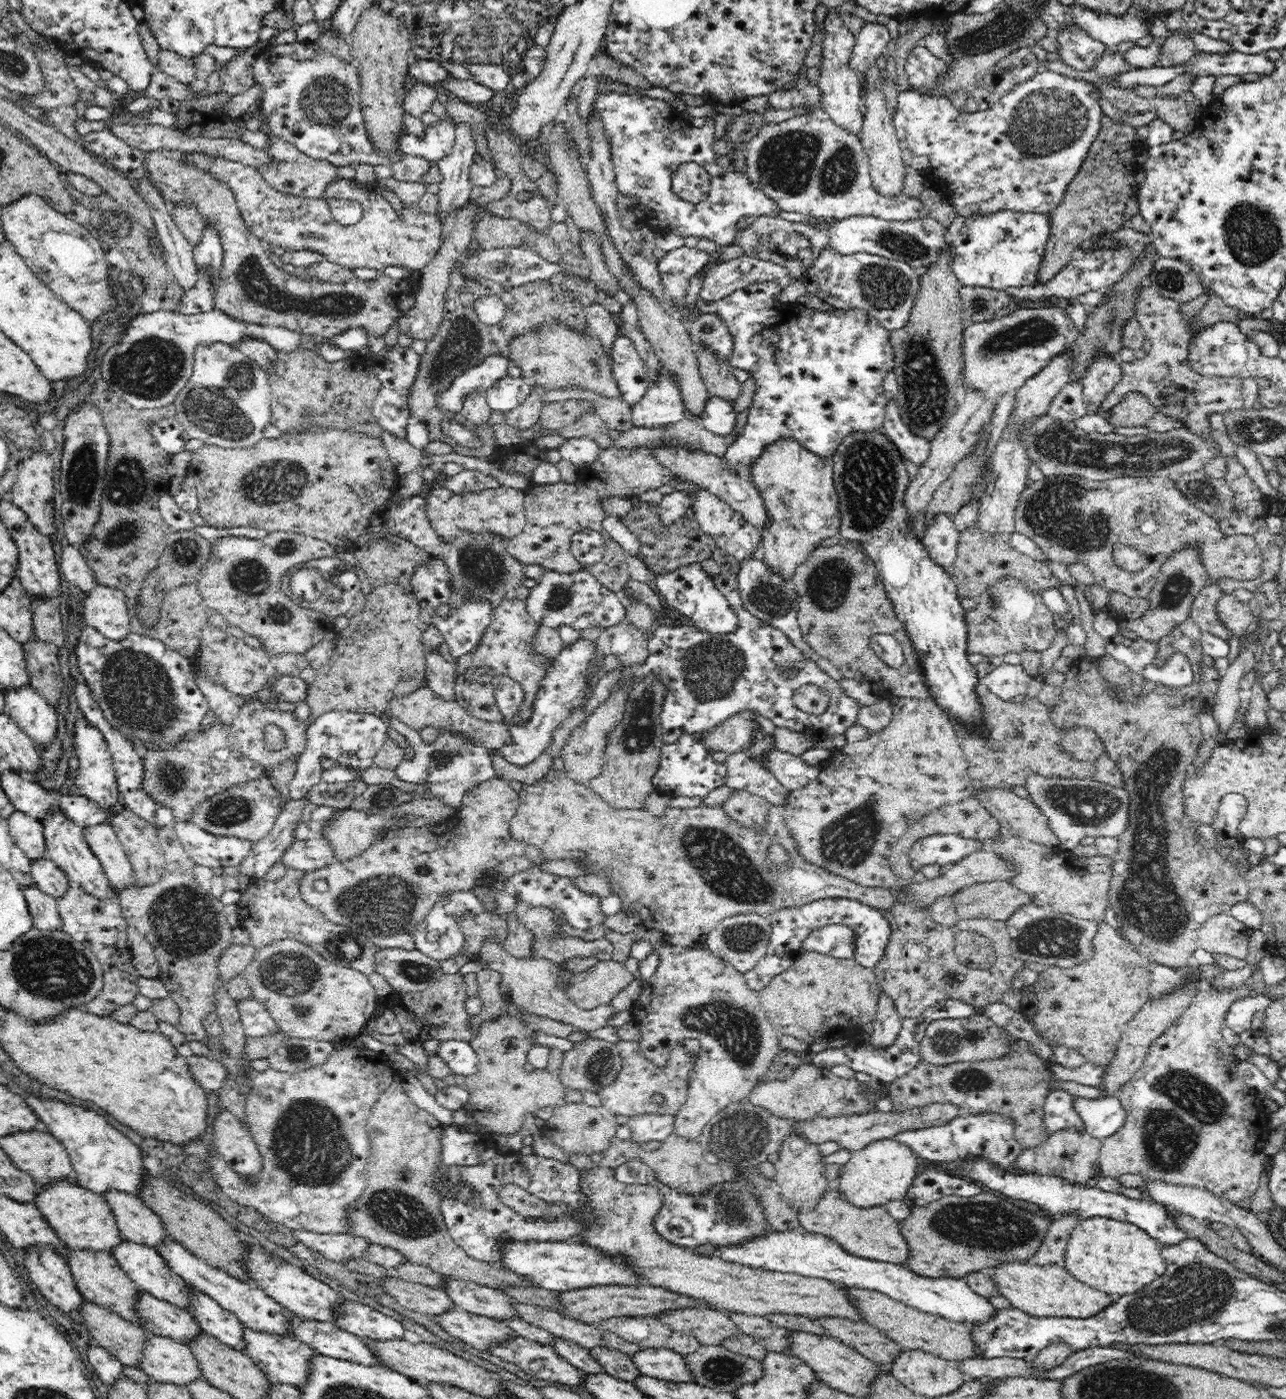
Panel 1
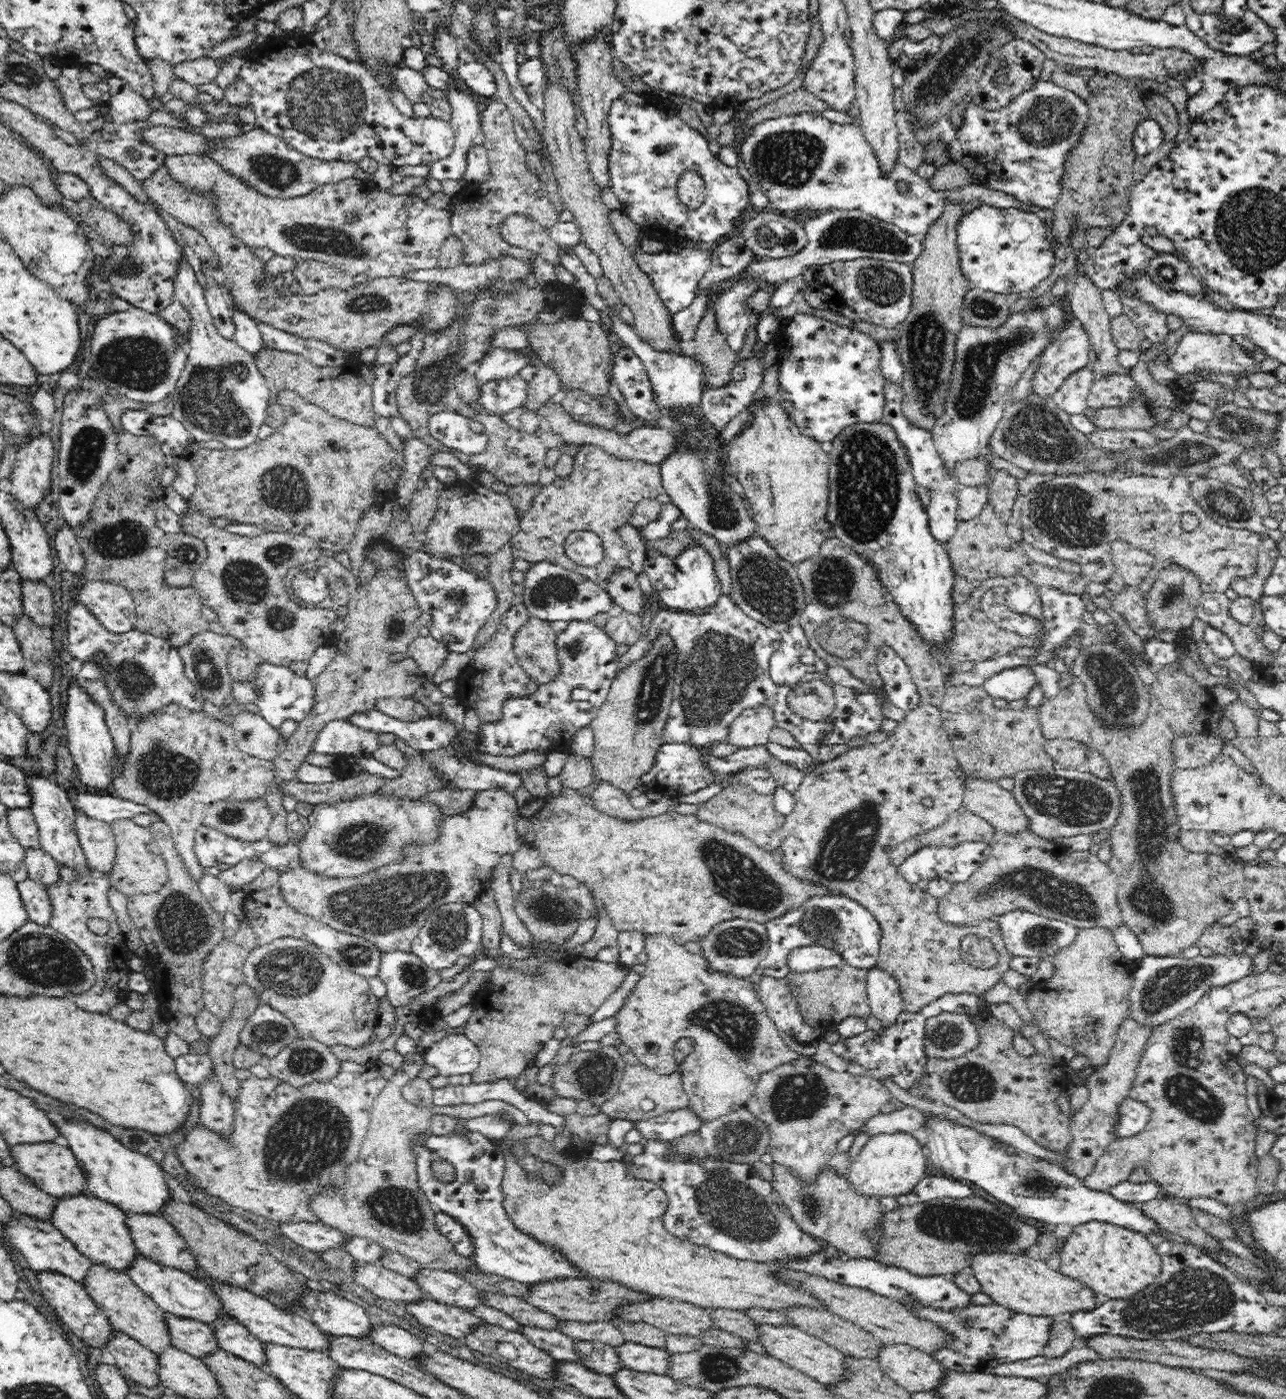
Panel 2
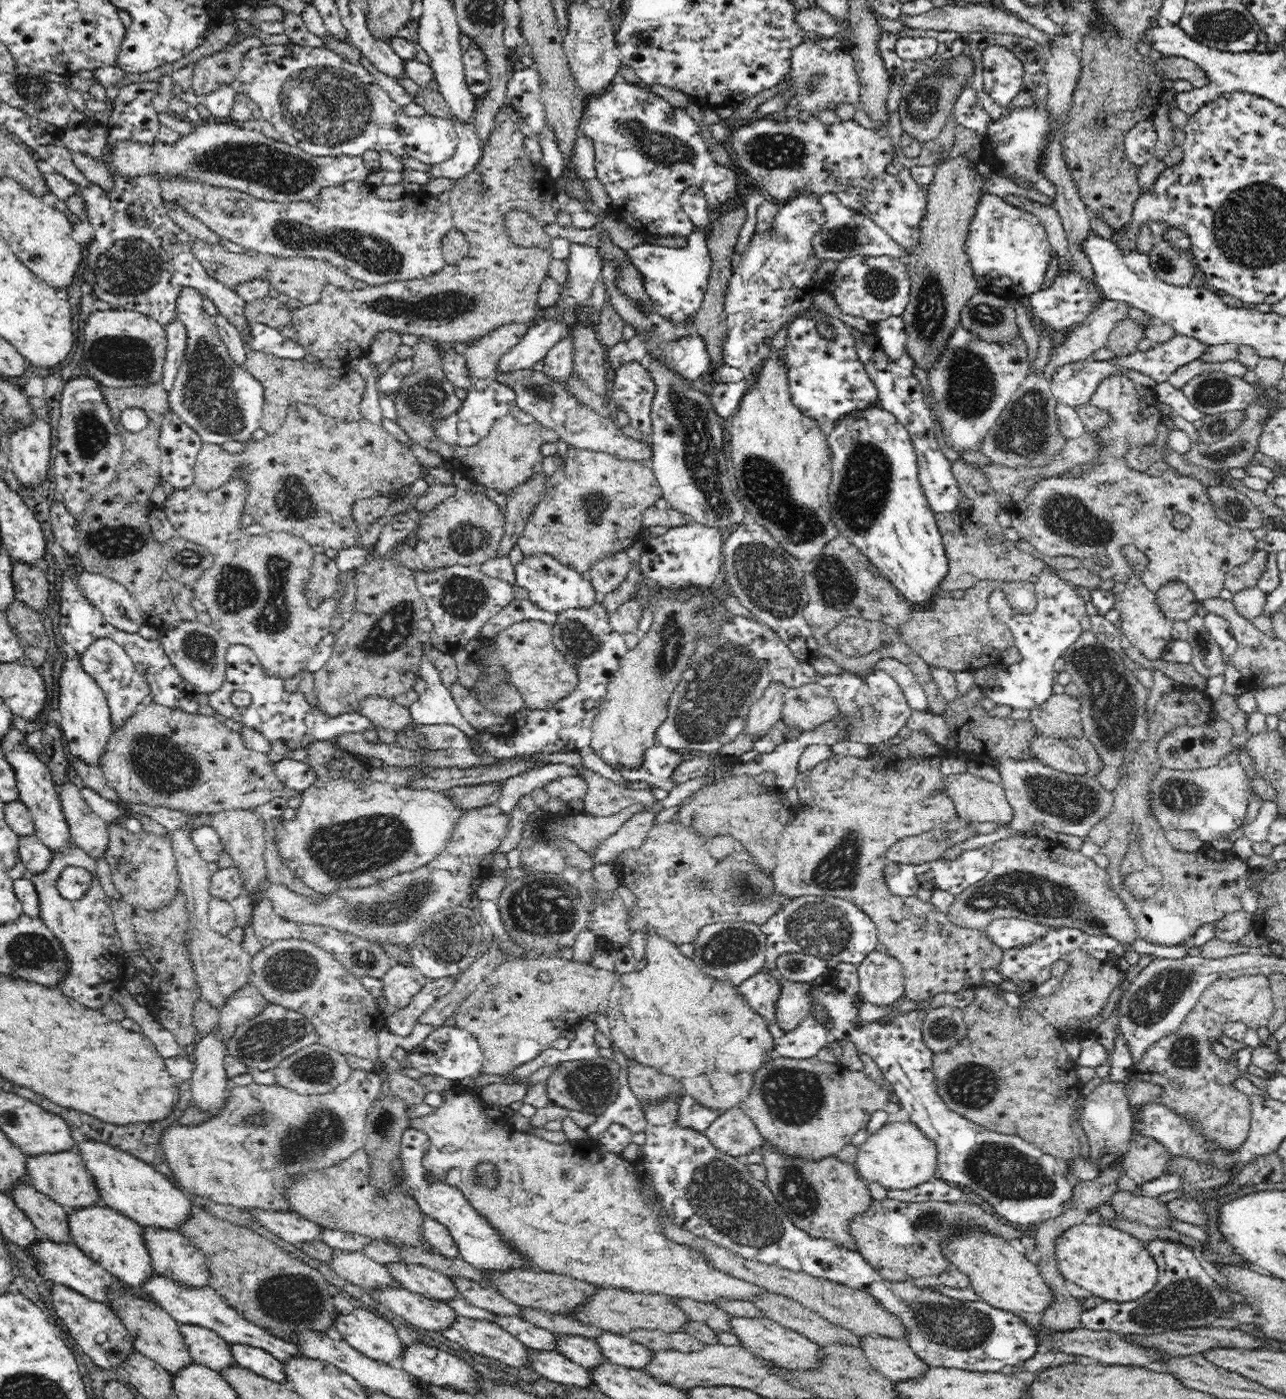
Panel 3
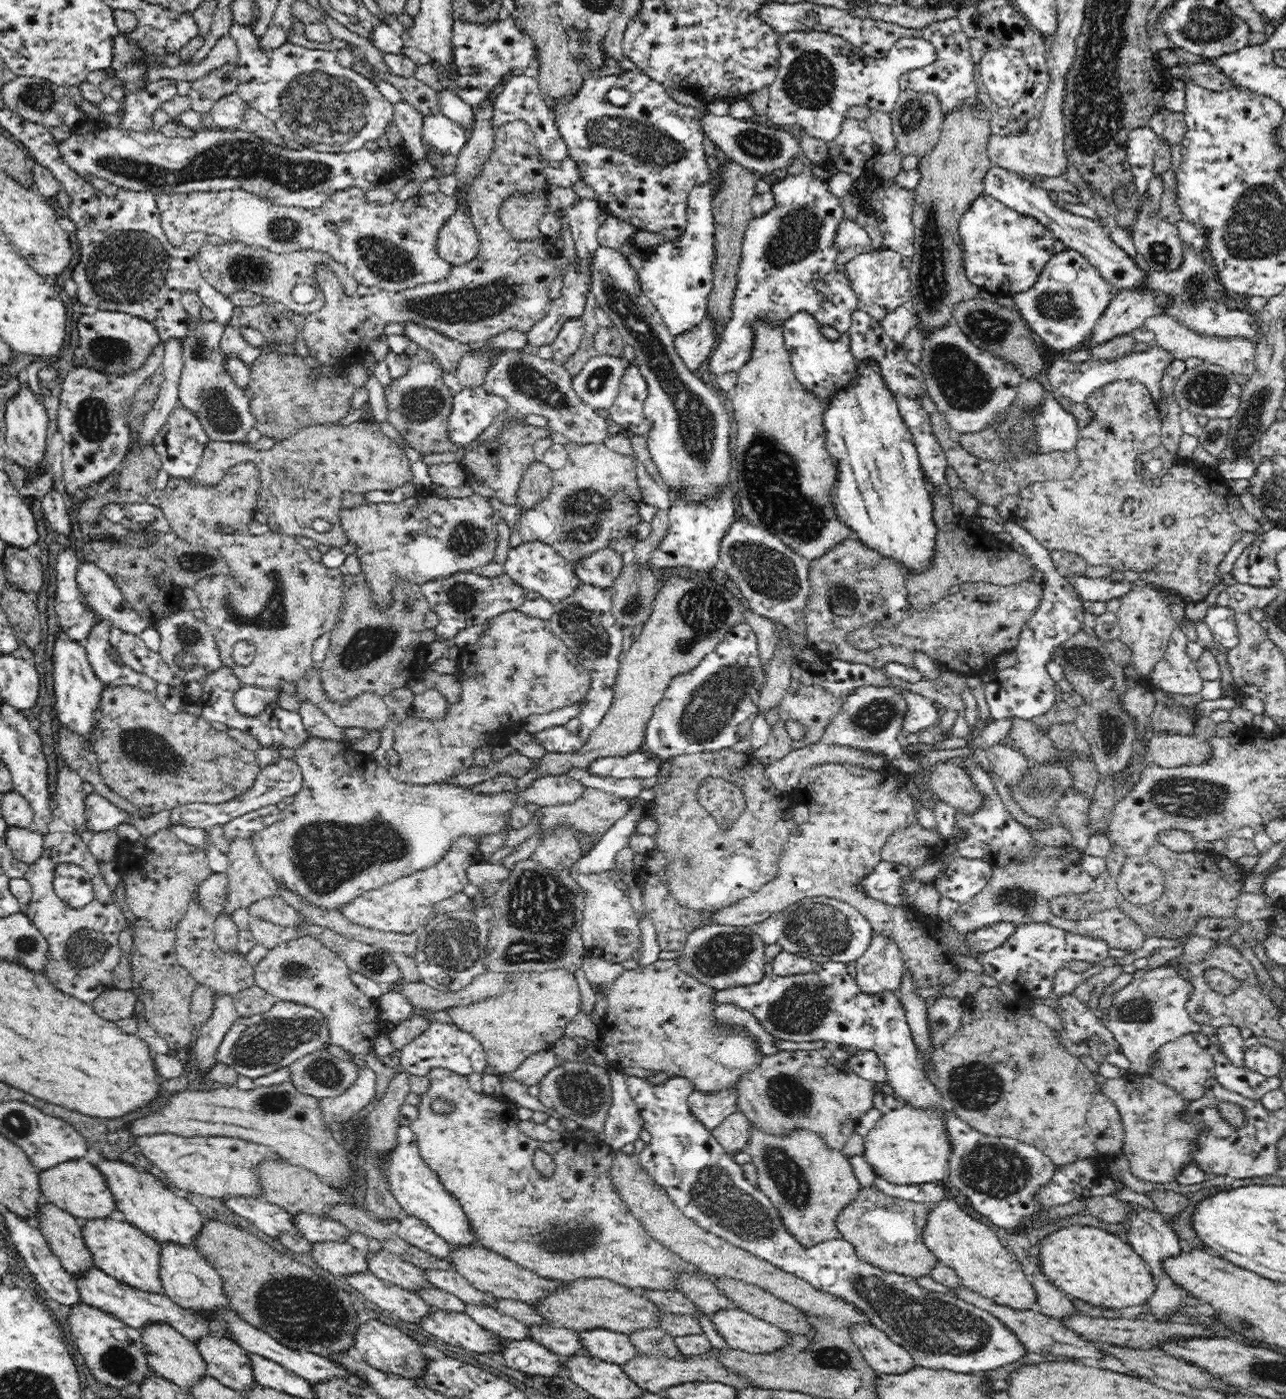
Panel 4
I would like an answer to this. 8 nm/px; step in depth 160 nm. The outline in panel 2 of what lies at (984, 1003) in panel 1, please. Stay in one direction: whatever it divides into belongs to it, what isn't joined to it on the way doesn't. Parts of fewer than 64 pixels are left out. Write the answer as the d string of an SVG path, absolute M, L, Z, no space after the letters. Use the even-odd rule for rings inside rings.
M919 701L912 710L906 710L904 712L904 718L898 720L897 727L891 730L891 732L888 732L887 738L883 742L868 743L865 741L856 741L849 743L846 752L832 760L820 763L817 769L811 772L802 781L802 784L792 792L795 801L794 807L793 810L785 816L784 825L780 830L780 846L784 849L784 863L787 864L791 872L796 876L801 876L804 880L806 880L806 878L812 879L812 881L816 883L822 883L826 887L839 890L841 894L846 895L848 898L856 899L875 915L876 920L881 924L881 929L883 930L882 944L880 946L880 954L876 961L876 968L880 969L880 972L888 974L888 976L897 982L898 987L900 987L900 996L902 997L902 1001L904 1001L904 1011L909 1013L920 1012L925 1006L928 1006L931 1002L943 997L945 994L971 994L984 998L986 993L989 993L996 984L1001 982L1004 972L1011 968L1011 960L1014 958L1014 956L1008 953L1006 943L1003 940L1003 932L996 918L985 918L974 924L962 925L960 927L958 925L945 923L936 915L937 898L927 891L923 892L917 885L909 882L908 879L904 878L904 875L899 874L893 868L892 862L889 862L888 859L888 852L892 847L933 827L943 826L953 814L958 812L964 804L967 780L967 774L961 769L951 738L945 729L941 708L930 703ZM967 934L972 934L972 940L976 942L976 956L980 956L980 958L976 960L976 966L968 964L960 955L961 950L958 948L961 938ZM982 938L984 938L986 942L992 942L994 949L998 953L996 956L992 954L994 950L990 950L990 952L978 952L978 948L980 948L980 944L982 944Z

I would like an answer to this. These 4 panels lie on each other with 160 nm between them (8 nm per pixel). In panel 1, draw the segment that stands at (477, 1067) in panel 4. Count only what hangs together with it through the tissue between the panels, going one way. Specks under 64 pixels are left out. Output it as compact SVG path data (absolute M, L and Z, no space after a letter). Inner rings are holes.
M458 1040L443 1042L437 1054L450 1065L455 1074L468 1076L479 1069L481 1059L468 1043Z

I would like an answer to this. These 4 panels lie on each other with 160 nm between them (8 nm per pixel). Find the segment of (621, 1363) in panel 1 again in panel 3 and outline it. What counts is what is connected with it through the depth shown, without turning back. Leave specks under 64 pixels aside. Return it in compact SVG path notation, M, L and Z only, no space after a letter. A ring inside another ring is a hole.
M558 1335L558 1350L565 1358L576 1362L587 1369L599 1367L601 1364L609 1362L604 1356L604 1351L600 1347L598 1340L588 1340L584 1337Z

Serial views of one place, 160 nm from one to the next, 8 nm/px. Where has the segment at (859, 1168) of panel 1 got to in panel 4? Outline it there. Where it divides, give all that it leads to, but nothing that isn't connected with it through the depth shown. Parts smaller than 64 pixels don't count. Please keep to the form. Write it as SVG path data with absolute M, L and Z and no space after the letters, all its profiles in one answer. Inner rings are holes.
M904 1105L901 1109L883 1111L875 1127L863 1138L862 1158L874 1171L874 1175L893 1185L924 1184L938 1182L947 1174L948 1135L944 1121L933 1112L916 1112Z

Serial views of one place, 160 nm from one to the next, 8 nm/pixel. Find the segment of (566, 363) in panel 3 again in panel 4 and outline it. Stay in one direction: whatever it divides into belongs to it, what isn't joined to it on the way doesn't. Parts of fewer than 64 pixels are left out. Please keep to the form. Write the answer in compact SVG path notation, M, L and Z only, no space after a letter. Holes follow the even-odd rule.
M570 320L564 324L562 332L558 334L558 338L552 344L552 358L559 368L566 369L566 362L576 354L579 349L580 342L585 332L585 323L578 320Z

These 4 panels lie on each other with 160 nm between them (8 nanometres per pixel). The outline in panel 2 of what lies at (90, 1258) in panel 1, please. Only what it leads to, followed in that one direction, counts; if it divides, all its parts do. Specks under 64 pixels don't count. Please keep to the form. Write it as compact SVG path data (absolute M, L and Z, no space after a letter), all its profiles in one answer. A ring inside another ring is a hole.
M90 1260L90 1266L81 1284L93 1303L96 1303L100 1311L104 1312L112 1327L132 1335L132 1338L150 1347L156 1354L162 1348L169 1346L163 1311L129 1278L124 1270L110 1267L97 1260Z

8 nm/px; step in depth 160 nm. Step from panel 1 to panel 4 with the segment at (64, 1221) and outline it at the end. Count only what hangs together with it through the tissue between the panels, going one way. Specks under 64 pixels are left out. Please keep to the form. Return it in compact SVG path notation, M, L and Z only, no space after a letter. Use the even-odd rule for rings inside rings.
M105 1215L86 1219L84 1226L80 1227L80 1232L93 1266L112 1275L123 1284L152 1293L163 1293L158 1272L158 1242L143 1230L124 1219Z

